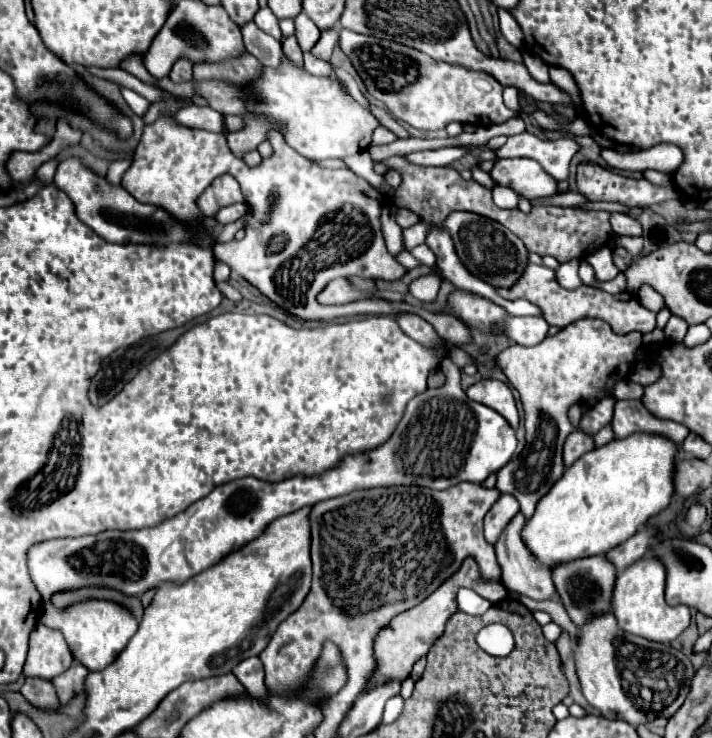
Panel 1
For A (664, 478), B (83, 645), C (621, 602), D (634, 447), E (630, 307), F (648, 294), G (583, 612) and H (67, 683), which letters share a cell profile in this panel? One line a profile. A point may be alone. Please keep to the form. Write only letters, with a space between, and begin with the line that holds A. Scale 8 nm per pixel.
A D
B
C
E
F
G
H

